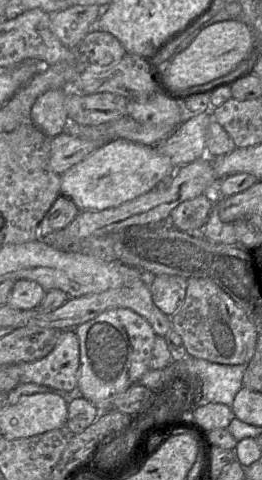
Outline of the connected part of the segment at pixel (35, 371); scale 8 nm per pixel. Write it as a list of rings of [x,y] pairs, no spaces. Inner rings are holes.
[[[75,329],[62,330],[55,347],[47,356],[36,361],[17,364],[20,367],[21,383],[36,383],[66,392],[74,390],[79,381],[80,368],[80,343]]]

